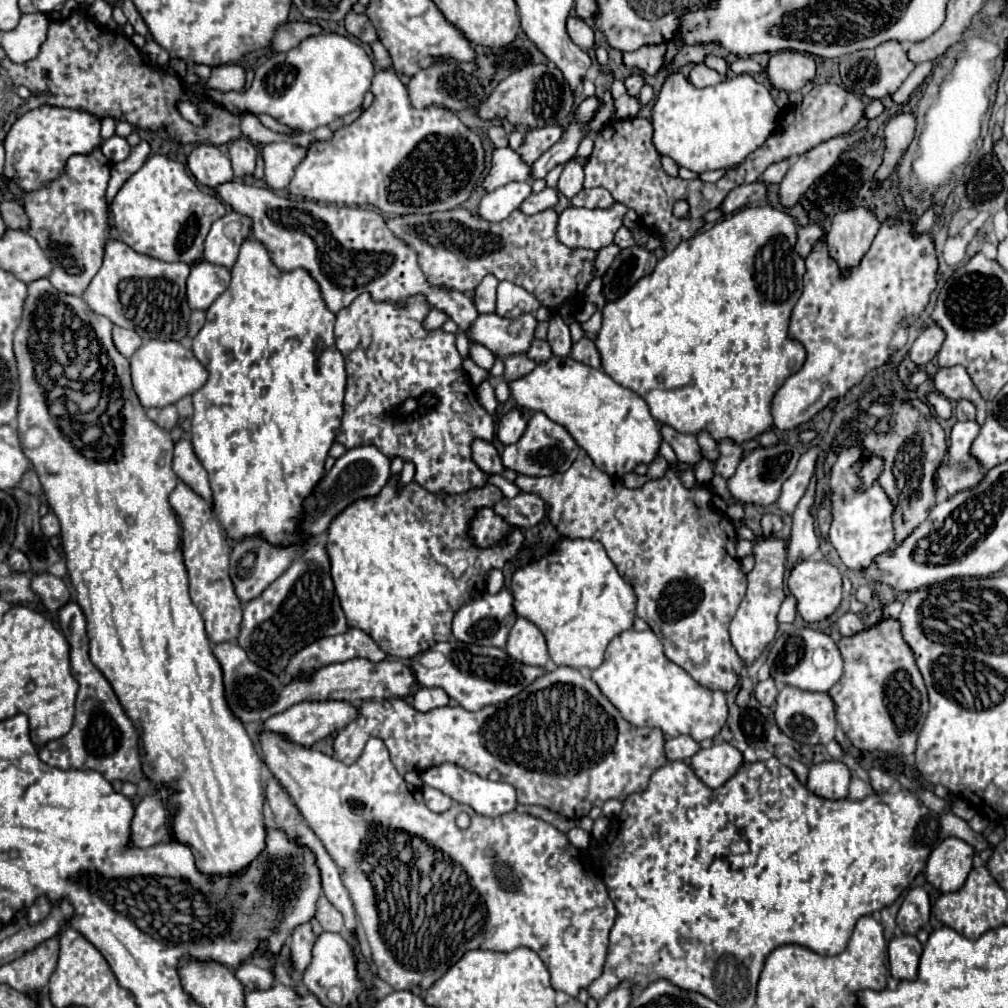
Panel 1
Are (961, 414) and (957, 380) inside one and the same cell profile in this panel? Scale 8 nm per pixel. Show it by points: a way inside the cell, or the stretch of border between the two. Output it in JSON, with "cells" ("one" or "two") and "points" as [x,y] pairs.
{"cells":"two","points":[[954,404],[956,402],[959,402],[960,400],[969,400],[970,402],[973,402],[974,406],[977,409],[975,421]]}

